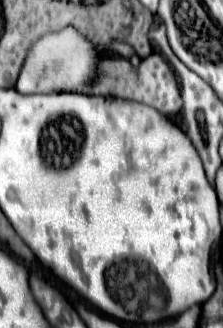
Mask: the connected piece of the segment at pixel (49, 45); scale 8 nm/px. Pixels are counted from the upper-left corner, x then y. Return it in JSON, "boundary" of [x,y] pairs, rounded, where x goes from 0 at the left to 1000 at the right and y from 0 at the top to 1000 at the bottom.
{"boundary":[[[323,79],[188,110],[135,146],[135,165],[90,213],[72,274],[90,287],[233,287],[278,268],[350,268],[430,232],[439,159],[413,128],[368,116]]]}

